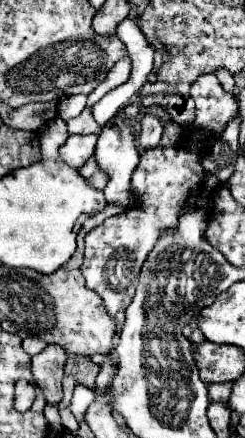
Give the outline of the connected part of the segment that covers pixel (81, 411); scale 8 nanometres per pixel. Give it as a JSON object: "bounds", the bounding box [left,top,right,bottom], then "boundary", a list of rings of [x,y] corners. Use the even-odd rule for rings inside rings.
{"bounds":[71,385,95,421],"boundary":[[[77,385],[77,387],[75,387],[75,393],[73,393],[73,401],[71,401],[71,411],[75,413],[75,417],[77,417],[79,421],[83,419],[83,415],[85,415],[85,411],[87,411],[89,403],[95,399],[93,395],[95,395],[95,393],[93,393],[91,389],[83,387],[83,385]]]}

